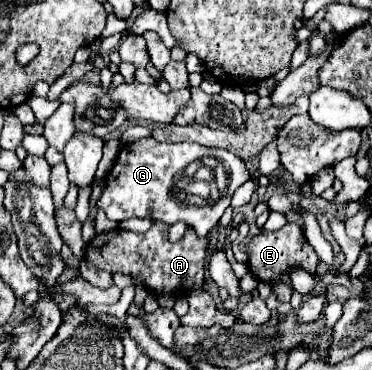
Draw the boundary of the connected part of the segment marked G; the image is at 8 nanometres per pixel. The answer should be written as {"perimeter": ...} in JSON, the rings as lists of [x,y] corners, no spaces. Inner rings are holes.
{"perimeter":[[[153,136],[141,138],[133,144],[125,144],[117,156],[115,166],[111,172],[105,176],[105,186],[99,196],[97,210],[103,210],[109,220],[113,222],[123,222],[127,218],[151,218],[151,220],[161,220],[165,224],[173,222],[187,222],[191,228],[195,228],[197,236],[207,236],[223,212],[227,210],[233,192],[249,180],[249,170],[243,164],[243,160],[237,160],[231,152],[225,152],[221,148],[205,148],[199,144],[191,142],[181,142],[181,144],[167,144],[167,142],[157,142]],[[205,156],[213,156],[215,160],[223,162],[227,178],[229,178],[229,188],[227,194],[221,196],[217,202],[207,204],[207,206],[179,206],[181,202],[177,200],[173,192],[173,180],[195,160],[201,160]]]}

